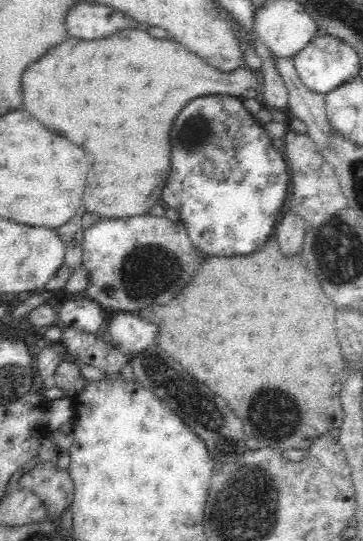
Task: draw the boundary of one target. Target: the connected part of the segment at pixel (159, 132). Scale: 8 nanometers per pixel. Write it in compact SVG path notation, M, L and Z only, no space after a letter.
M139 27L121 28L113 33L102 37L103 39L95 39L95 41L83 41L77 37L68 36L63 43L51 47L47 53L43 53L43 57L39 57L37 61L33 61L31 65L27 65L27 71L23 71L21 75L21 91L23 91L23 109L39 119L49 131L67 137L69 141L85 147L87 159L89 159L89 173L87 173L87 189L85 189L85 197L83 197L83 205L87 207L89 213L97 213L101 219L126 218L134 215L145 214L151 207L161 202L161 190L165 185L167 175L169 175L169 143L167 143L167 135L171 129L171 123L175 121L175 115L187 105L188 101L195 97L203 97L206 95L232 95L233 97L242 98L247 91L256 90L263 85L263 78L259 77L255 69L247 66L235 69L231 73L219 71L211 67L206 61L197 57L190 52L184 45L173 42L165 38L155 38Z

